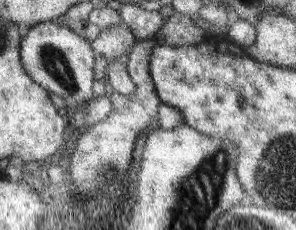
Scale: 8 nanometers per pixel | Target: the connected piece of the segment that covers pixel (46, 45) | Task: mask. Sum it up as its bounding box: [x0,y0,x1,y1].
[19,20,94,115]

